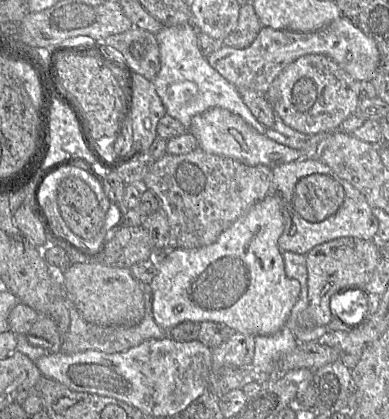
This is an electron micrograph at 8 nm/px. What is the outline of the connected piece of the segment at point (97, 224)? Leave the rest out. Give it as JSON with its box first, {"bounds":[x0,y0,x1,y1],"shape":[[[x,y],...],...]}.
{"bounds":[57,177,106,240],"shape":[[[76,177],[62,180],[57,190],[57,201],[61,216],[75,235],[92,240],[100,233],[106,213],[96,194],[83,180]]]}

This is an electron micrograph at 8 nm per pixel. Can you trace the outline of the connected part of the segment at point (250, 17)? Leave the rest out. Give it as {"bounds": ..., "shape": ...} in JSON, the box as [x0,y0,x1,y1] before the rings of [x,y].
{"bounds":[222,2,262,49],"shape":[[[251,2],[241,6],[238,23],[222,44],[237,49],[247,48],[258,36],[262,25]]]}

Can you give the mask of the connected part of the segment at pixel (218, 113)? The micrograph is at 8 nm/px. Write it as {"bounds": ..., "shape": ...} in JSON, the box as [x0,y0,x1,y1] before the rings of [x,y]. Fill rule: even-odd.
{"bounds":[189,107,312,167],"shape":[[[214,107],[193,117],[189,131],[198,142],[198,148],[205,152],[230,158],[240,163],[257,166],[274,167],[282,163],[289,163],[309,157],[312,153],[290,148],[269,139],[265,133],[259,133],[239,115],[227,109]]]}

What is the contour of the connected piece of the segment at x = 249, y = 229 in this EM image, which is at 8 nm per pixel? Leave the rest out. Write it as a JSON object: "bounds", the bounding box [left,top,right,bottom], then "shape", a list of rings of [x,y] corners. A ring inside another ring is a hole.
{"bounds":[150,192,300,336],"shape":[[[271,192],[261,201],[253,205],[240,219],[226,229],[219,238],[211,245],[196,249],[175,249],[167,252],[159,252],[157,259],[157,274],[152,279],[150,288],[153,293],[153,316],[156,323],[165,331],[175,327],[184,321],[195,323],[218,322],[227,325],[235,332],[253,336],[272,335],[282,329],[290,316],[293,306],[300,295],[300,283],[296,279],[287,277],[284,270],[283,251],[278,246],[278,239],[284,230],[284,219],[280,204],[276,196]]]}

